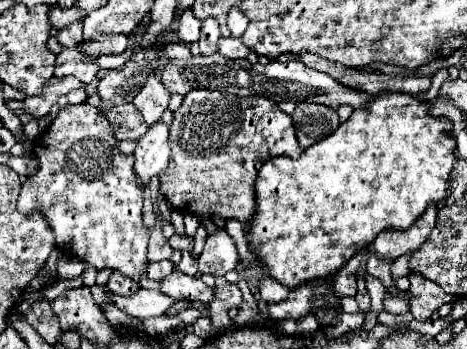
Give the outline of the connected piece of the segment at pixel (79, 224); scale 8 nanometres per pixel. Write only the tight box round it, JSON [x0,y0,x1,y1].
[18,104,150,282]

